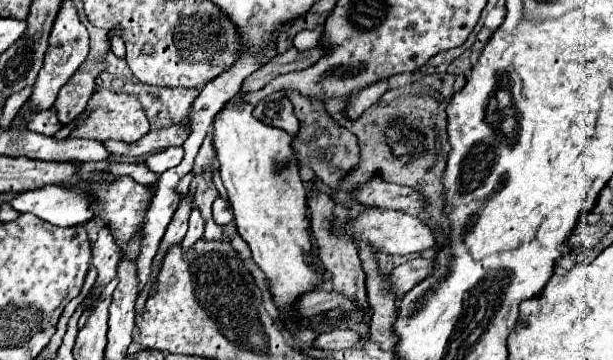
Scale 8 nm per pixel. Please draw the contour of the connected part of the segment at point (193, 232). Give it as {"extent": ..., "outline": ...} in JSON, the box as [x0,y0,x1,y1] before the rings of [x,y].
{"extent":[182,209,204,249],"outline":[[[192,209],[192,213],[190,213],[190,227],[188,227],[186,237],[182,239],[184,249],[192,247],[198,241],[198,237],[202,237],[202,233],[204,233],[204,219],[202,219],[198,209]]]}

